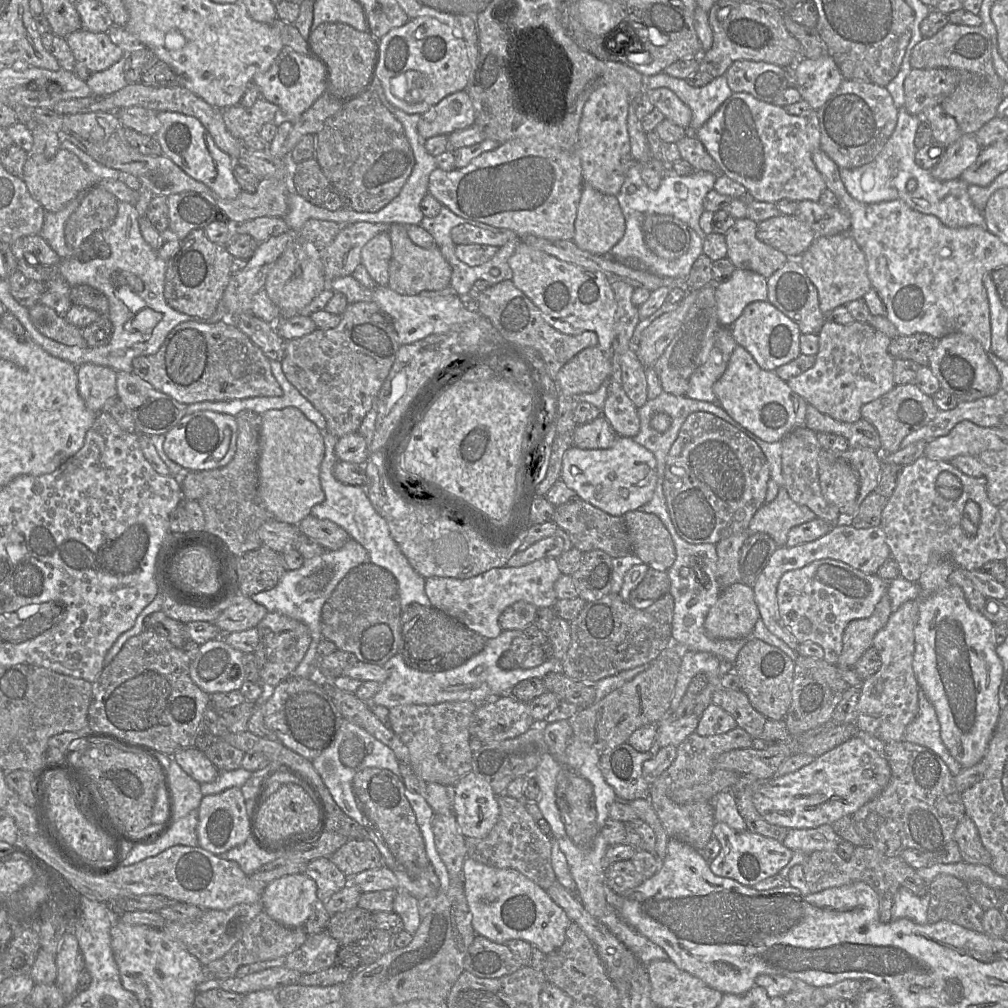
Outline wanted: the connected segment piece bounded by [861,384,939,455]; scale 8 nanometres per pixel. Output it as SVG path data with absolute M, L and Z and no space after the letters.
M914 384L896 385L879 398L861 408L861 417L877 430L881 441L881 454L888 454L900 448L901 441L910 433L926 426L938 413L932 396L924 394Z

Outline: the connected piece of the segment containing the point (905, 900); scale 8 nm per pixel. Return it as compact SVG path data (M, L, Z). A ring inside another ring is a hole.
M900 887L891 908L892 920L908 918L917 924L927 924L930 895L915 895L906 887Z

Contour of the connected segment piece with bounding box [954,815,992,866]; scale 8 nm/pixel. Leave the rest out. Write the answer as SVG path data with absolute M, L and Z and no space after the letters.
M967 815L957 824L954 840L958 844L963 862L990 866L991 855L983 846L974 822Z

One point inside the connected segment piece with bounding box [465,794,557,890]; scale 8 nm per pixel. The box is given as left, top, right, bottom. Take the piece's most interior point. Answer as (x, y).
(516, 842)

